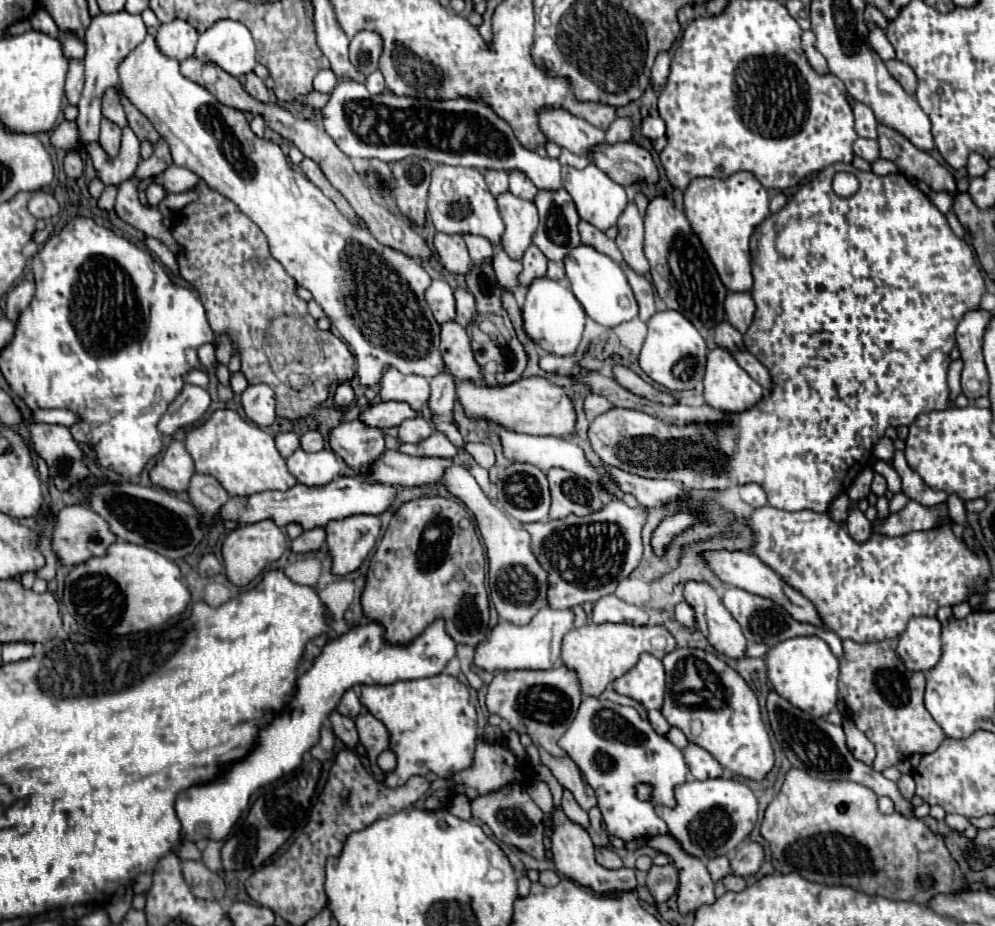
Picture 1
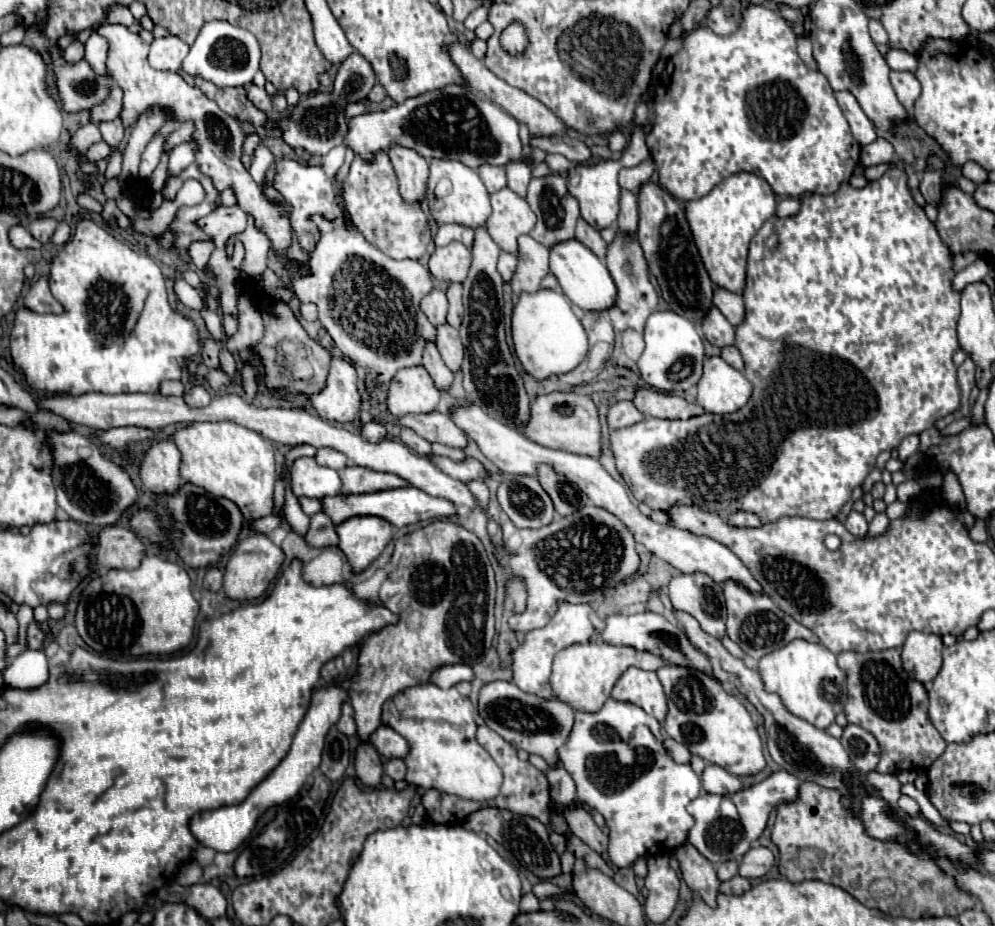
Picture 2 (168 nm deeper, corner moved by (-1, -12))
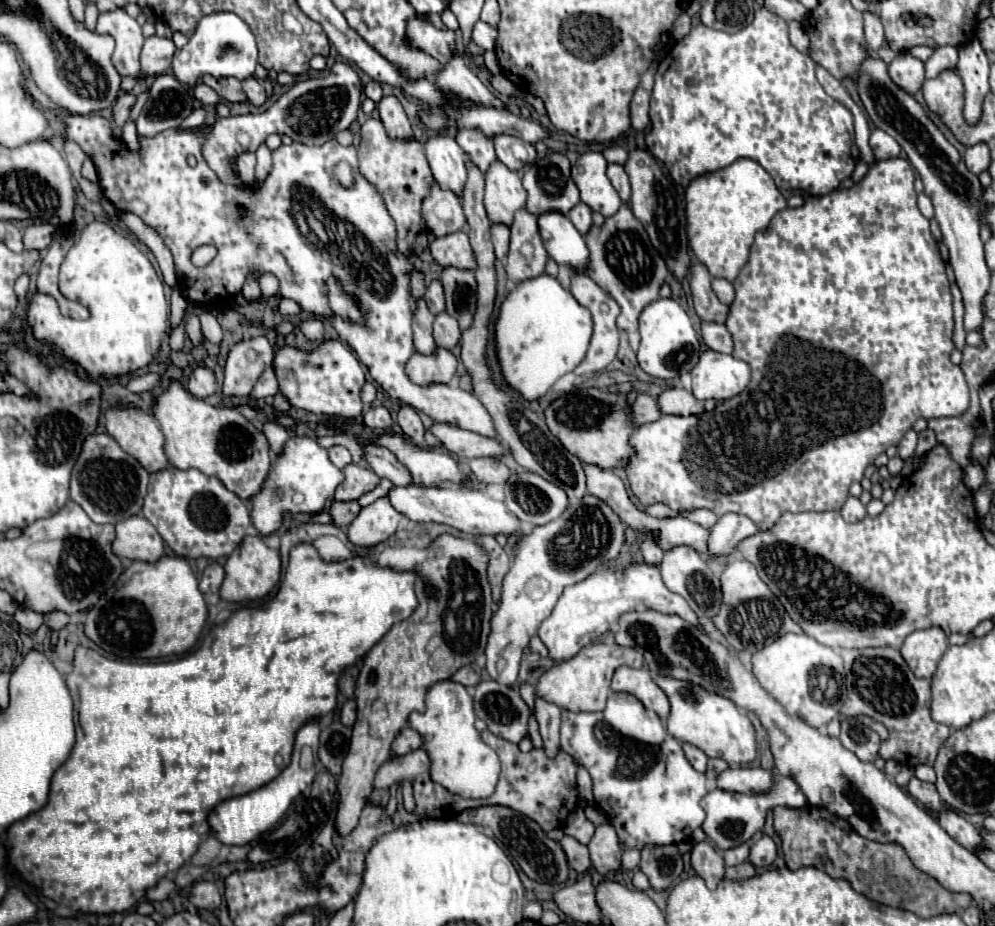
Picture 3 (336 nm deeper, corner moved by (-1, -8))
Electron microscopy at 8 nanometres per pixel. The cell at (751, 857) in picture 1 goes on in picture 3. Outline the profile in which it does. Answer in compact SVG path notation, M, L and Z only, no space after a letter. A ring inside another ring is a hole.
M762 836L758 842L752 844L750 848L750 858L748 858L756 868L770 866L776 860L776 844L770 836Z

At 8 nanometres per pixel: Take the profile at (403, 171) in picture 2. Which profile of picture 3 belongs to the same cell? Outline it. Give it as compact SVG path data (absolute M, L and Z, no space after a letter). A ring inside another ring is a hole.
M382 96L378 100L378 112L384 128L388 130L388 134L392 134L392 138L412 138L408 116L396 96Z

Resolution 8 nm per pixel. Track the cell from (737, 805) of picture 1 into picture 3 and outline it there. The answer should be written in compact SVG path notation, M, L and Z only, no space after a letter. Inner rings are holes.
M774 778L776 784L768 794L738 794L738 792L726 792L726 790L714 790L708 792L702 798L702 808L706 812L706 820L704 820L704 832L708 834L708 838L712 842L716 842L716 846L720 850L728 850L734 848L746 840L750 840L758 830L762 830L764 826L764 818L766 812L778 804L782 806L790 806L790 808L804 808L808 806L804 794L800 794L800 788L796 786L796 782L792 782L792 778Z

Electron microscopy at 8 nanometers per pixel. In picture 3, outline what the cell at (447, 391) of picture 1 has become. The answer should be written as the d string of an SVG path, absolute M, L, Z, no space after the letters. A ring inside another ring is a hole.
M418 298L414 306L412 330L414 330L414 346L420 354L432 354L432 350L436 350L436 342L432 338L432 322L434 316L430 314L424 298Z

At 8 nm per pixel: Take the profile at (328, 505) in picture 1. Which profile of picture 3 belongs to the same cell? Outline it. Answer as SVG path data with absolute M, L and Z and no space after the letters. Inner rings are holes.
M396 486L390 490L390 502L392 506L416 522L440 522L446 526L452 526L464 534L480 536L522 536L522 522L508 512L506 504L500 500L492 500L484 496L478 488L460 488L460 486L448 486L440 490L422 488L422 486Z

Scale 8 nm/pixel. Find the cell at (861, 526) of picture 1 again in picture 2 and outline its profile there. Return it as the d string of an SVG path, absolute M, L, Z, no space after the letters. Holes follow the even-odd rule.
M854 510L848 514L844 526L846 526L846 530L848 530L850 534L854 534L854 536L864 536L864 534L868 532L868 522L866 522L866 518L864 518L860 512L854 512Z

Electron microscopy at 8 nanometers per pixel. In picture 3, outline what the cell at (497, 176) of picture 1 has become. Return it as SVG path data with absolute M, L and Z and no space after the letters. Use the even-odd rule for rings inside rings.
M460 128L456 140L458 140L460 148L470 156L470 160L482 172L486 172L488 166L496 160L492 138L486 136L482 130L466 130L466 128Z

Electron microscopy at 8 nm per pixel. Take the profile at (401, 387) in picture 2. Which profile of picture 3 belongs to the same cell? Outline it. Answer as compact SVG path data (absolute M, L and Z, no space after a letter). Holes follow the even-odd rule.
M436 348L432 354L414 354L408 360L408 378L412 382L450 382L456 374L456 356L446 348Z

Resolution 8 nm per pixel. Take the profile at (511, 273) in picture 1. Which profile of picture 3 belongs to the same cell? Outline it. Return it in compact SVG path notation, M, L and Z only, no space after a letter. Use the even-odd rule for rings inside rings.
M492 224L490 226L490 238L496 250L496 258L504 258L508 252L508 238L510 238L510 228L506 224Z

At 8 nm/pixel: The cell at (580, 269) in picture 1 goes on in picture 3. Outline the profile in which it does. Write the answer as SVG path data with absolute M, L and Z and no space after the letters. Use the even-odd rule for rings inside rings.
M548 210L538 216L538 230L546 252L564 266L584 270L588 266L588 248L584 236L558 210Z

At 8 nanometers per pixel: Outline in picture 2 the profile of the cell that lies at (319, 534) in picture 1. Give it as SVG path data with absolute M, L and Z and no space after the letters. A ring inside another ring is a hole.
M322 512L314 514L310 520L310 528L306 534L306 544L312 548L326 548L326 546L336 546L338 544L338 536L336 530L330 522L330 518Z

